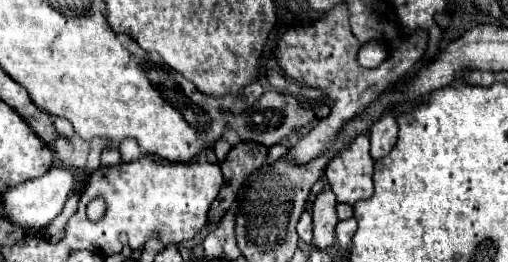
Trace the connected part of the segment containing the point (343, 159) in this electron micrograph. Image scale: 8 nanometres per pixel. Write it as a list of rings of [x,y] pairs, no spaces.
[[[358,134],[344,150],[340,150],[328,166],[342,166],[342,184],[350,184],[350,204],[366,200],[374,194],[370,142],[366,134]]]

